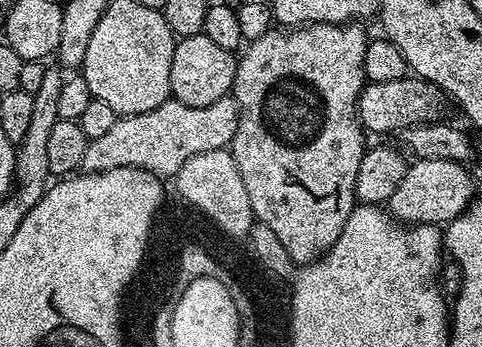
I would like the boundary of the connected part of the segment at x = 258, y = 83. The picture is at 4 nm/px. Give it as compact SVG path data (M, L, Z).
M350 22L270 30L248 41L237 61L231 93L237 102L237 129L231 145L235 166L239 166L243 186L247 186L254 217L276 233L300 266L314 264L335 246L357 200L355 178L367 151L367 133L357 117L357 99L367 83L363 58L370 42L361 28L360 23Z

